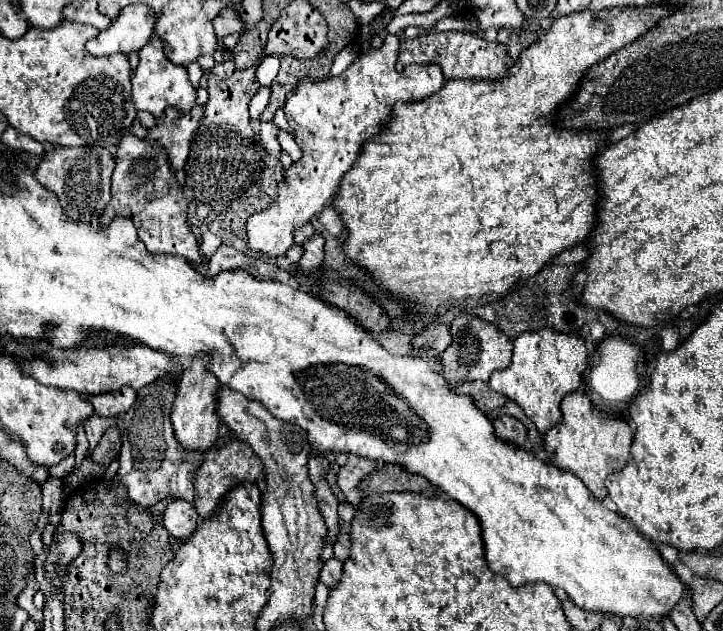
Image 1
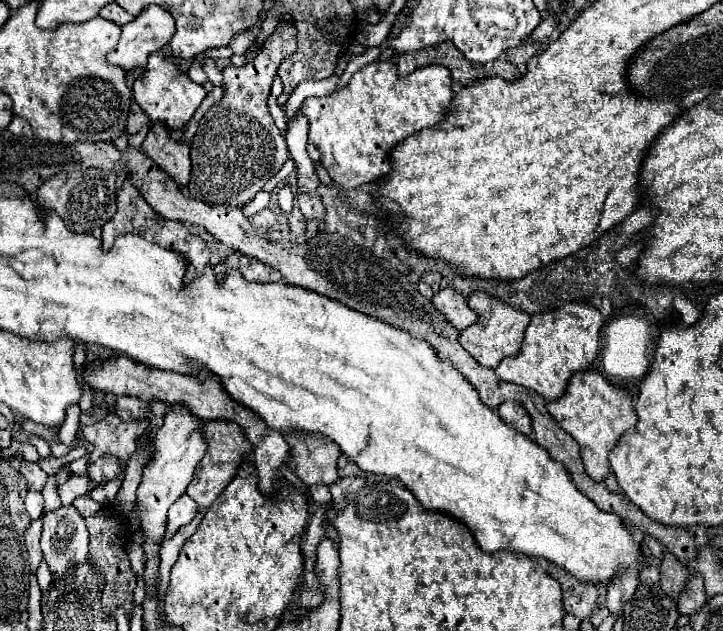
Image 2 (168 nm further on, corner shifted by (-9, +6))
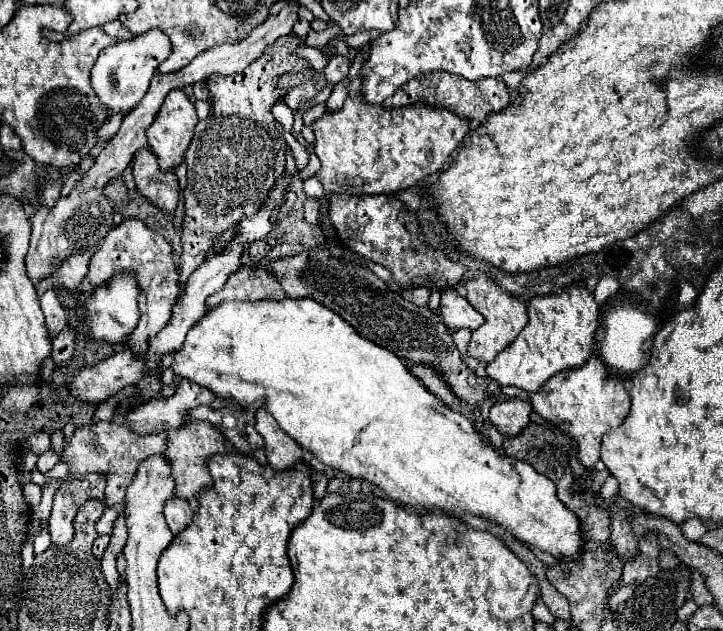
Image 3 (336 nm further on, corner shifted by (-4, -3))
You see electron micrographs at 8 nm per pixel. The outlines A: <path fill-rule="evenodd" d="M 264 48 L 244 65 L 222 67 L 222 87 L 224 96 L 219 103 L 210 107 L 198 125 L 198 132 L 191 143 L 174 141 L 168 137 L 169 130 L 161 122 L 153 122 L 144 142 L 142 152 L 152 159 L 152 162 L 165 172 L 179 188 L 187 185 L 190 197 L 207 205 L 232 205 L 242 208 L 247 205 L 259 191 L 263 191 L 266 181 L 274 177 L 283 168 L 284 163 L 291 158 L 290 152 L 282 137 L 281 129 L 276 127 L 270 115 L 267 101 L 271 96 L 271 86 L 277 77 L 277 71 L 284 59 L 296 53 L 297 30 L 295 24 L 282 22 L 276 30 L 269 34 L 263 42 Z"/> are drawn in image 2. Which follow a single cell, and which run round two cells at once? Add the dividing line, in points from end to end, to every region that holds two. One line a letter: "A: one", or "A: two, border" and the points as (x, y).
A: two, border (189, 143), (190, 174), (187, 184)

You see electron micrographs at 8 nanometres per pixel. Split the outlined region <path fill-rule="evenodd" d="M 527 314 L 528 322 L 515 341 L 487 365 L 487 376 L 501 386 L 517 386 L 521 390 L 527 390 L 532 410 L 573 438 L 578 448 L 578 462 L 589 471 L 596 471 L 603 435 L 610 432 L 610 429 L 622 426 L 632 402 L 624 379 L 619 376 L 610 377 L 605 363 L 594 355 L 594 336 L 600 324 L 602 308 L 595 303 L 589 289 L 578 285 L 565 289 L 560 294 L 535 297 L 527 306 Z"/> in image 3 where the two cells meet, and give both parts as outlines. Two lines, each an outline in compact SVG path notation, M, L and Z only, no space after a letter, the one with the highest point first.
M584 285L572 286L560 294L538 296L527 306L528 322L520 334L487 365L487 376L501 386L517 386L537 393L552 376L580 368L595 352L595 332L602 308Z
M594 355L580 368L563 370L552 376L539 392L530 393L532 410L573 438L578 448L576 458L589 471L596 471L603 435L622 426L631 409L632 400L624 379L610 377L607 372L605 363Z

